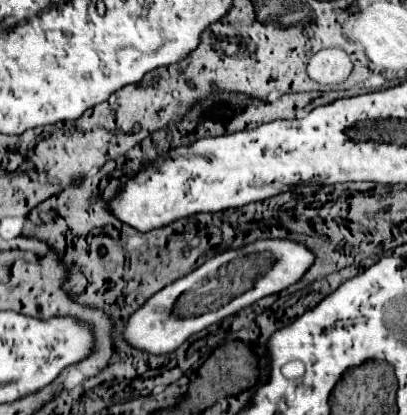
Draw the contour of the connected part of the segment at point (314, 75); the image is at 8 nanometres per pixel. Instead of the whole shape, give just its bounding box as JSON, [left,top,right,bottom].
[307,49,353,83]

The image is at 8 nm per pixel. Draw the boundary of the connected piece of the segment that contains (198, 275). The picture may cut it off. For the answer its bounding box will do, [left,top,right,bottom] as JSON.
[121,239,313,355]

